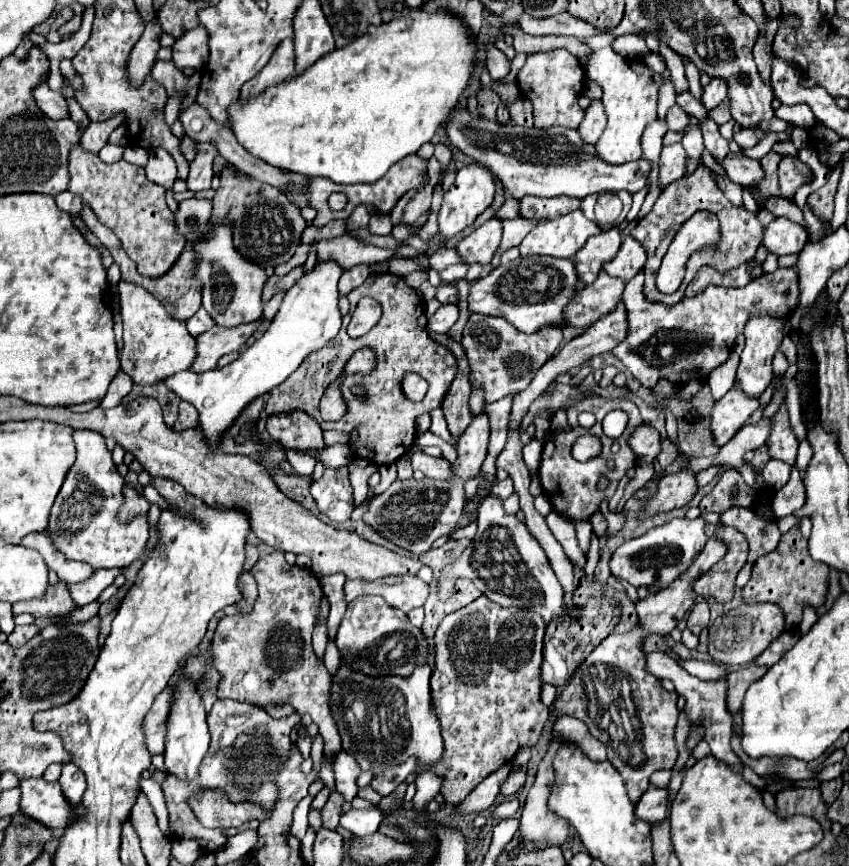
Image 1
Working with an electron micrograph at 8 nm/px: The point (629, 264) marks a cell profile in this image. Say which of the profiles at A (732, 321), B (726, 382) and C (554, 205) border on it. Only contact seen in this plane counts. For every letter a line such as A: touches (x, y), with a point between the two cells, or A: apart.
A: touches (634, 276)
B: apart
C: apart

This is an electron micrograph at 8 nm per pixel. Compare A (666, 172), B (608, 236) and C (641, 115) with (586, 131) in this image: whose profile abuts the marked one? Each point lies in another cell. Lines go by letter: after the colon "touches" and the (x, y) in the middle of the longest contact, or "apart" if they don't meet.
A: apart
B: apart
C: touches (606, 121)

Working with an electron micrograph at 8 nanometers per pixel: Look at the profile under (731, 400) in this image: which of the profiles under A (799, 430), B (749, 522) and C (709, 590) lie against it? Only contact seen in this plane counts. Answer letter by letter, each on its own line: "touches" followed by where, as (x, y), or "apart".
A: apart
B: apart
C: apart

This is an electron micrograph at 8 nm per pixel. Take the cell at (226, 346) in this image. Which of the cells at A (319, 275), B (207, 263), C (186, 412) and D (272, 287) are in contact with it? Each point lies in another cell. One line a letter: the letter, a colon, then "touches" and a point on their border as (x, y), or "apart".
A: touches (201, 372)
B: touches (237, 325)
C: apart
D: apart

